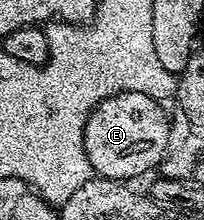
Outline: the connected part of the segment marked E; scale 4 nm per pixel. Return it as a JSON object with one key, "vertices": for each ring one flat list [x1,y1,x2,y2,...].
{"vertices":[[116,92,113,96,106,96,105,99,93,105,92,112,85,119,85,157,89,160,90,169,102,180,120,180,122,182,133,182,136,176,149,172,158,167,161,159,165,157,165,151,169,145,170,117,167,115,160,103,147,94,138,92]]}

